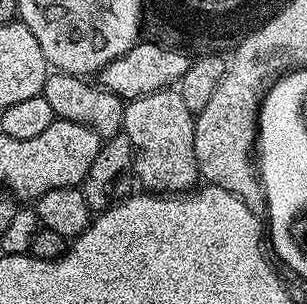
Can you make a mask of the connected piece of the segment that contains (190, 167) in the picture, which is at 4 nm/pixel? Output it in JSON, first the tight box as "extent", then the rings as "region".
{"extent":[123,90,201,194],"region":[[[165,90],[140,96],[137,100],[127,101],[124,110],[123,135],[130,138],[134,146],[136,162],[134,176],[137,181],[145,184],[147,191],[152,194],[183,194],[197,187],[196,180],[201,179],[200,167],[196,164],[194,154],[194,130],[196,117],[186,110],[186,102],[182,102],[179,91]]]}

